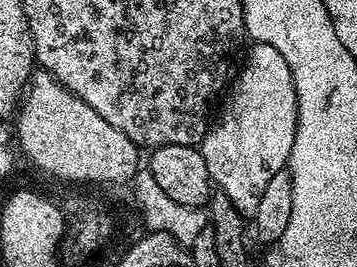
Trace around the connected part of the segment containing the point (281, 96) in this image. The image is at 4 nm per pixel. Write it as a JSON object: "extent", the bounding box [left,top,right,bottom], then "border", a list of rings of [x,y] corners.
{"extent":[199,42,298,219],"border":[[[256,42],[238,74],[227,87],[220,114],[207,129],[199,152],[208,168],[211,183],[228,197],[237,212],[253,219],[261,195],[273,175],[288,165],[295,141],[298,103],[291,68],[274,46]]]}

